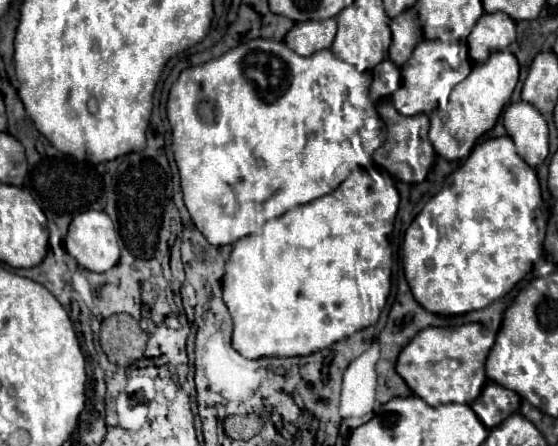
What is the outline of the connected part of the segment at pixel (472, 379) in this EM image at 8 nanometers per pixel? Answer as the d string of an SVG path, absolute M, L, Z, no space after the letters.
M463 324L457 328L425 328L399 354L397 372L409 384L413 394L429 406L459 402L471 404L483 390L485 360L495 344L495 334L483 324Z

